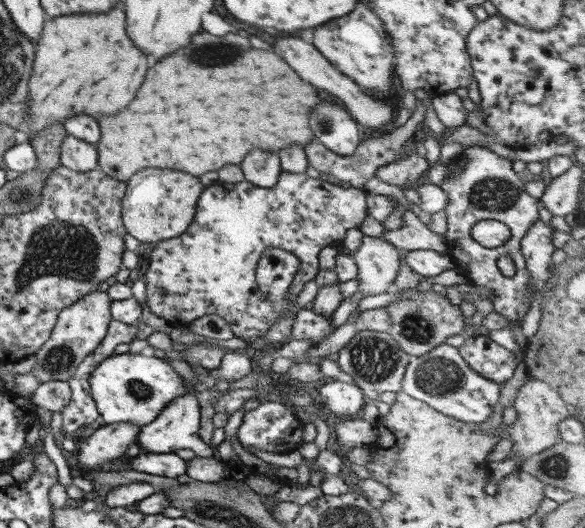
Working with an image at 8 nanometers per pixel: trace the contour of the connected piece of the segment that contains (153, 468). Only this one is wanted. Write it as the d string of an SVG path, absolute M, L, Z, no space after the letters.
M143 453L127 460L124 457L122 459L128 463L130 469L155 476L175 479L186 473L186 460L181 459L177 453Z

